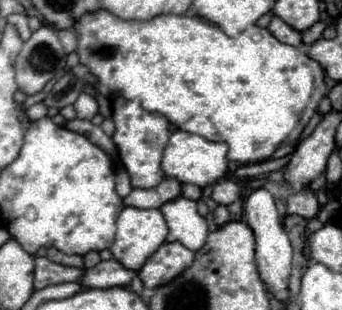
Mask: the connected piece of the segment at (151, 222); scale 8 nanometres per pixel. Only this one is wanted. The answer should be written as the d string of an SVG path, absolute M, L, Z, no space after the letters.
M124 207L116 221L116 237L110 247L112 257L128 269L140 269L164 243L166 233L168 225L160 209Z

